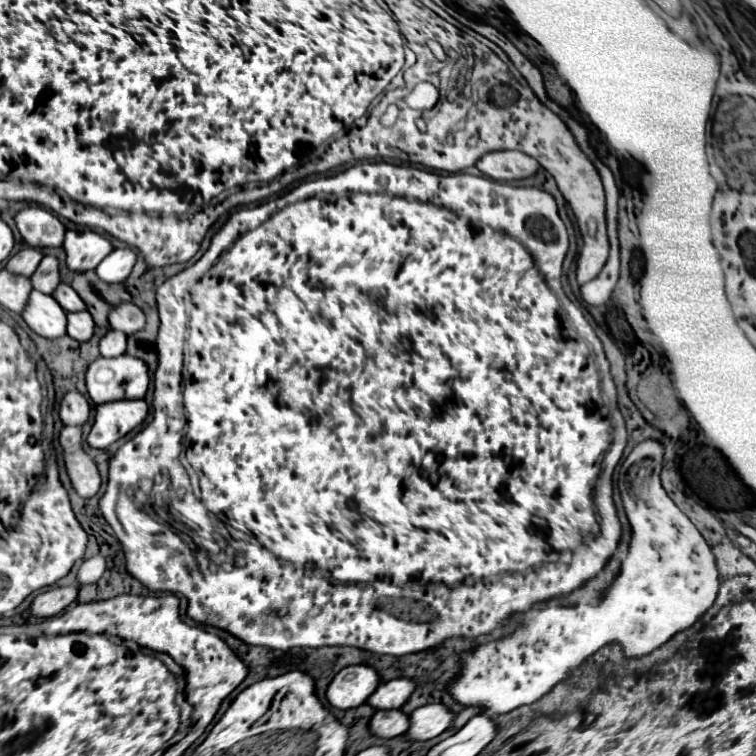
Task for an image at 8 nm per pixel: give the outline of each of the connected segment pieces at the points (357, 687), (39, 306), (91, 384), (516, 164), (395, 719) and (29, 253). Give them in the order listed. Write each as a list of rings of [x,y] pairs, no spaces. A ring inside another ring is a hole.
[[[351,665],[341,669],[329,683],[325,695],[335,709],[353,709],[365,703],[365,699],[379,687],[379,675],[369,665]]]
[[[33,291],[27,301],[27,309],[21,313],[21,317],[33,333],[45,339],[57,339],[65,335],[67,313],[51,295]]]
[[[129,355],[95,359],[85,375],[85,385],[95,405],[119,399],[143,399],[149,387],[145,361]]]
[[[491,151],[483,155],[475,167],[491,179],[511,181],[531,177],[539,169],[539,163],[521,151]]]
[[[395,709],[393,711],[377,711],[369,723],[369,731],[381,739],[399,737],[407,731],[407,727],[409,727],[409,717]]]
[[[25,247],[25,249],[21,249],[21,251],[17,251],[9,261],[7,261],[7,271],[11,271],[11,273],[17,273],[17,275],[31,275],[35,269],[37,269],[37,265],[39,265],[39,261],[43,259],[43,253],[41,251],[37,251],[37,249],[33,249],[33,247]]]

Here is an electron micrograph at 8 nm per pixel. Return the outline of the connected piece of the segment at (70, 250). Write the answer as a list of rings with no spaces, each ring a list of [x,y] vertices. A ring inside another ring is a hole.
[[[79,229],[79,231],[67,231],[63,239],[63,249],[65,249],[65,263],[71,271],[93,271],[111,251],[111,243],[91,231],[91,229]]]

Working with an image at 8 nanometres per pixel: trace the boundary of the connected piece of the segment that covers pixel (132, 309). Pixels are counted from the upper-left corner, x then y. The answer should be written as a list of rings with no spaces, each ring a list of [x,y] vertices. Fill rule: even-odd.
[[[121,303],[119,307],[111,309],[111,313],[109,313],[109,327],[119,329],[121,333],[131,335],[131,333],[143,329],[143,325],[145,325],[145,317],[135,303]]]

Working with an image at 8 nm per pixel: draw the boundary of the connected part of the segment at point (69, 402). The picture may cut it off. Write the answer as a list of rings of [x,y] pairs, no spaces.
[[[69,391],[59,403],[59,417],[63,425],[83,425],[89,419],[87,399],[77,391]]]

